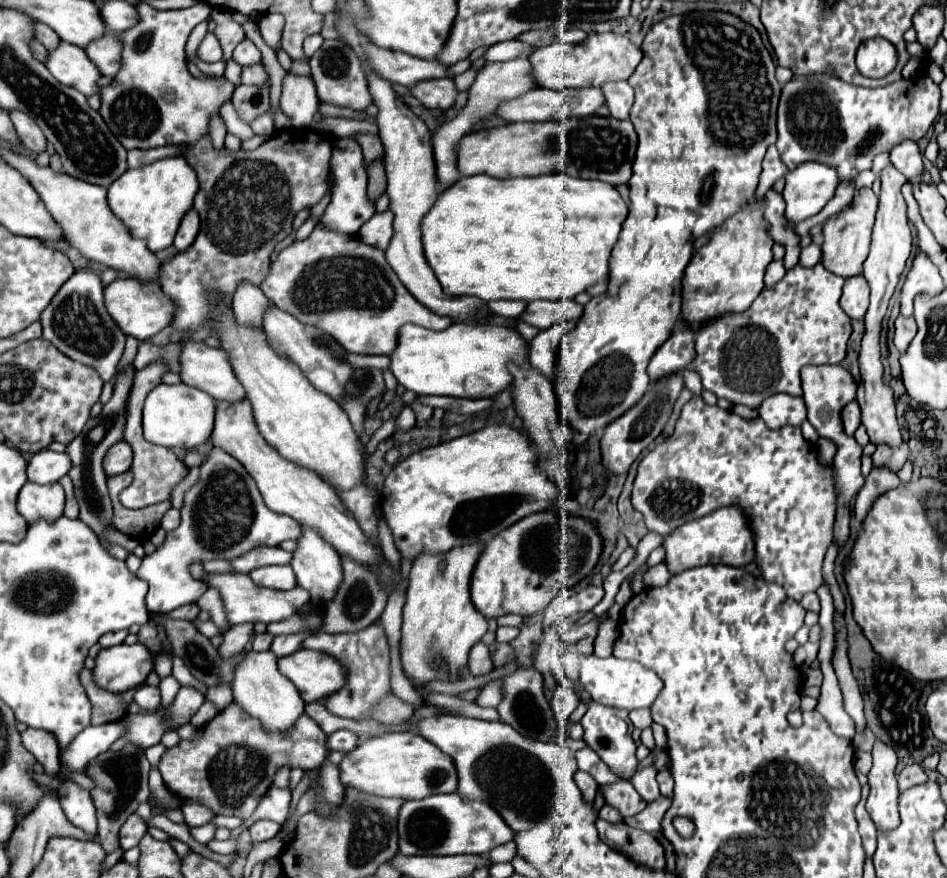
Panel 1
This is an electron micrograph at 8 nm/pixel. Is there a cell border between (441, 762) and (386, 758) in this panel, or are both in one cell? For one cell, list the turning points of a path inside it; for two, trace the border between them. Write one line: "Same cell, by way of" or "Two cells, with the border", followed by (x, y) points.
Same cell, by way of (413, 765)

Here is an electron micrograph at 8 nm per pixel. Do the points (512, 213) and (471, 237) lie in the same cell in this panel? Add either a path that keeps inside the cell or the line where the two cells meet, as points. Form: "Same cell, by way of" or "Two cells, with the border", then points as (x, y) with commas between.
Same cell, by way of (489, 224)

